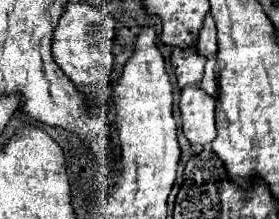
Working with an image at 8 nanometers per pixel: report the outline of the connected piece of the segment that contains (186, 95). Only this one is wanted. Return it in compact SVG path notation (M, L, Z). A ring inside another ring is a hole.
M185 86L179 100L183 134L191 144L209 144L215 132L215 98L205 94L199 86Z

